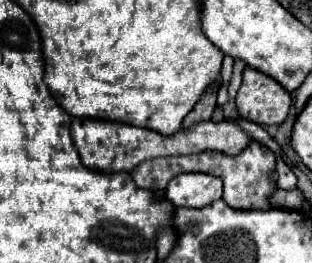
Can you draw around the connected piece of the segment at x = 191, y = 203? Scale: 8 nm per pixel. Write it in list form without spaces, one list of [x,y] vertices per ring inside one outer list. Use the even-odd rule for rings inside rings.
[[[200,172],[180,174],[166,188],[166,198],[174,206],[186,206],[186,208],[208,206],[220,200],[222,194],[224,194],[222,180]]]

